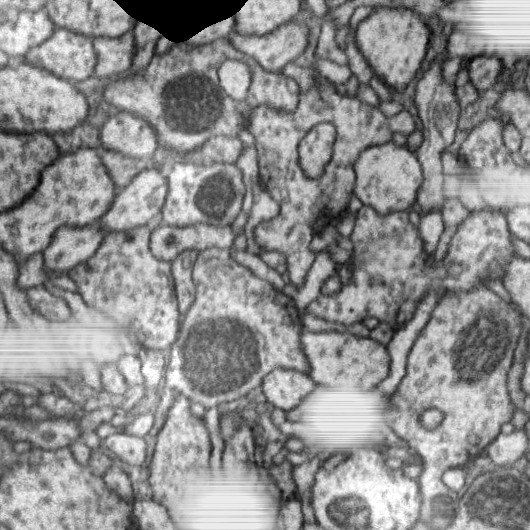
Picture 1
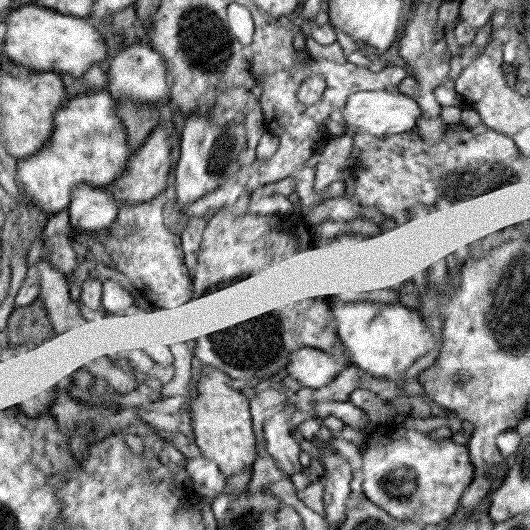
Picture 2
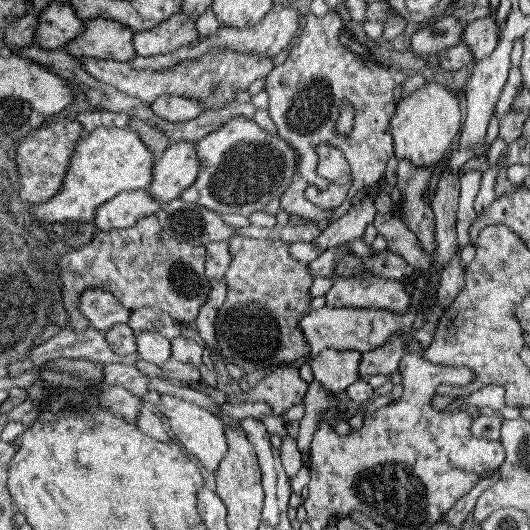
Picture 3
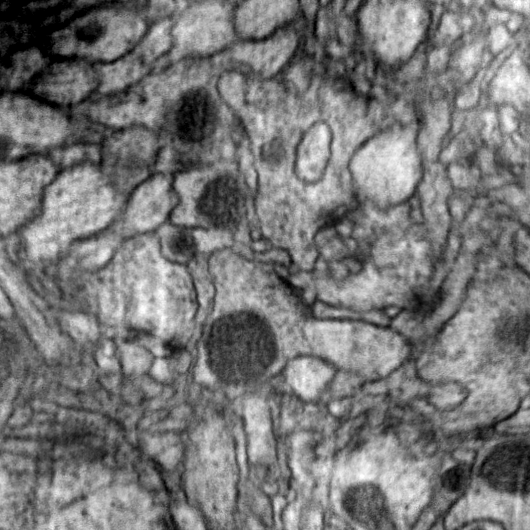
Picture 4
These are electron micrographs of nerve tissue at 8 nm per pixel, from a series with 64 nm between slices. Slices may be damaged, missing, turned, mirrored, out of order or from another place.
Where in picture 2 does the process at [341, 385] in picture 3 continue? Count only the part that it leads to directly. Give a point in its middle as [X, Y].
[310, 368]

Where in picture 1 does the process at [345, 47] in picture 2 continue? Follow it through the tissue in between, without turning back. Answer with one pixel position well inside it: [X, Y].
[357, 65]

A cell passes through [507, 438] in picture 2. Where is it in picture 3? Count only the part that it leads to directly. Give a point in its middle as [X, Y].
[409, 468]

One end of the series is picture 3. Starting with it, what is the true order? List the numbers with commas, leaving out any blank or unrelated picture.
3, 4, 1, 2

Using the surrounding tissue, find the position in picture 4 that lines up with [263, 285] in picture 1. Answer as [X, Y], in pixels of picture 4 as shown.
[274, 279]

